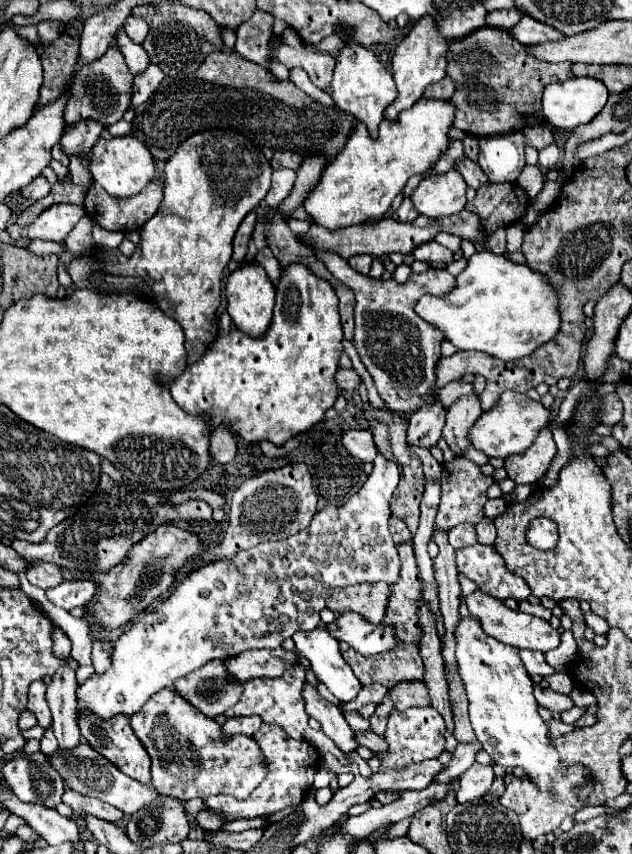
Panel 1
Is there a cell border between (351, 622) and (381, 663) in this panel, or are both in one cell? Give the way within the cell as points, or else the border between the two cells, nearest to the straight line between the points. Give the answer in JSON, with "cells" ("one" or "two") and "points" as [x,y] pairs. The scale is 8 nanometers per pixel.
{"cells":"two","points":[[350,647],[363,656],[376,656],[386,651],[393,651],[393,648],[397,648],[400,643]]}

